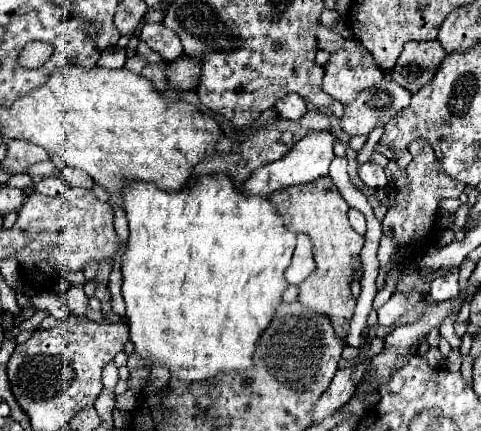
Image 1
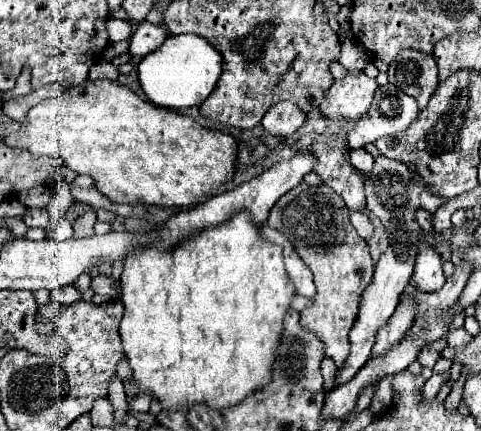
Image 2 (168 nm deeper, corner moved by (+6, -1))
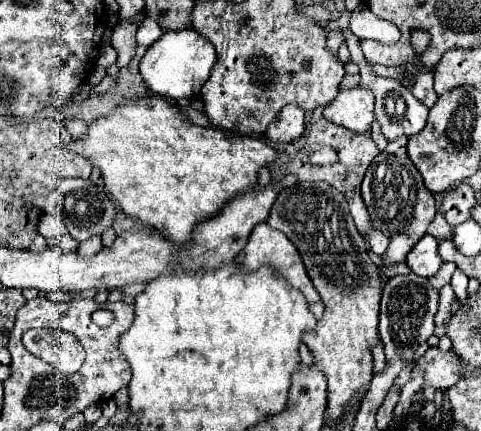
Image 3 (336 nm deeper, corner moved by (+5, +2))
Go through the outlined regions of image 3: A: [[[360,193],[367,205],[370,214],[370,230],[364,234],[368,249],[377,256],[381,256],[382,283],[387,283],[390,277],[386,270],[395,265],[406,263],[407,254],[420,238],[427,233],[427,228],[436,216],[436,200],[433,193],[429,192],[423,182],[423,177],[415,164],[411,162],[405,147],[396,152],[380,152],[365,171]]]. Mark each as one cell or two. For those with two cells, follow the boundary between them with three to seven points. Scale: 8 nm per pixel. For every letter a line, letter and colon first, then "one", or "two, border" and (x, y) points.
A: two, border (371, 224), (384, 233), (388, 240), (382, 257)

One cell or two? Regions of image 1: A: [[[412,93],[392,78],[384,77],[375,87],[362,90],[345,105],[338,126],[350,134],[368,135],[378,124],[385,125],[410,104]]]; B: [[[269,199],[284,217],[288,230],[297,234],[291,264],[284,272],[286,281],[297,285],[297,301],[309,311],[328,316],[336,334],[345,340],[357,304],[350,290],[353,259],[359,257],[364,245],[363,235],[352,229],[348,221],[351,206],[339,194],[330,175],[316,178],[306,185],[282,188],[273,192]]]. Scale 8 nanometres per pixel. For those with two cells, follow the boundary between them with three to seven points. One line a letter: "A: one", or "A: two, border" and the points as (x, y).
A: one
B: two, border (297, 234), (305, 233), (311, 239), (315, 263), (313, 272), (297, 285)

